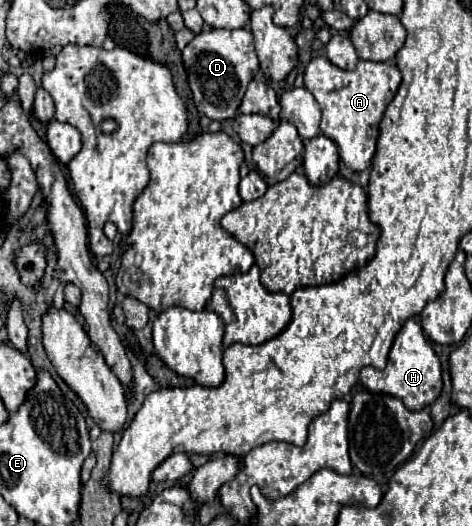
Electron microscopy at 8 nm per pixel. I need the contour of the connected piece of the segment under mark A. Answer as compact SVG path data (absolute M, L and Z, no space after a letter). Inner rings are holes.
M317 56L305 66L303 80L305 88L315 96L321 106L321 132L337 144L339 156L345 166L357 172L369 168L379 134L379 122L401 84L399 68L389 62L359 60L355 70L341 70L331 64L329 58Z

